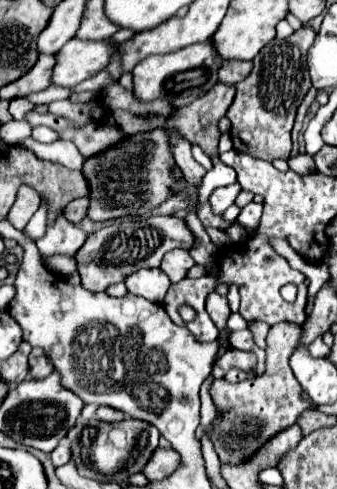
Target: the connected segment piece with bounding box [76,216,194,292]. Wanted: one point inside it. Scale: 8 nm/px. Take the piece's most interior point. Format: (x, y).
(108, 254)

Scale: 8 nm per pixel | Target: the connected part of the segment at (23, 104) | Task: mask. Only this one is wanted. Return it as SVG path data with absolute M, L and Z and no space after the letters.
M14 98L10 100L10 114L16 118L16 120L22 120L26 112L32 110L32 104L26 100L26 98Z

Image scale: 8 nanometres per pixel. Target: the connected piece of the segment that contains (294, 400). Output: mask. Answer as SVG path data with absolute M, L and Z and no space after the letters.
M278 322L278 324L274 324L270 328L270 332L268 332L268 338L266 338L266 374L256 376L252 380L246 380L242 384L226 384L226 380L216 380L216 378L212 380L210 396L212 396L214 404L224 410L224 414L222 414L222 422L210 428L210 438L214 442L216 452L220 454L222 462L238 464L238 460L246 460L246 456L252 456L270 436L274 436L282 428L288 428L290 424L294 424L296 418L304 410L316 408L316 404L306 402L306 400L300 398L302 388L300 388L298 380L294 378L292 368L288 366L288 358L290 358L290 354L294 352L294 348L298 344L298 336L300 336L300 326L294 324L294 322Z

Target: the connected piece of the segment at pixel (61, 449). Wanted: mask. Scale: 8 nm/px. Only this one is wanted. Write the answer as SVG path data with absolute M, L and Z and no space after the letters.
M58 444L58 446L52 450L52 454L50 454L50 460L52 460L54 468L58 468L58 466L66 464L66 462L70 460L70 448L68 448L66 444Z

